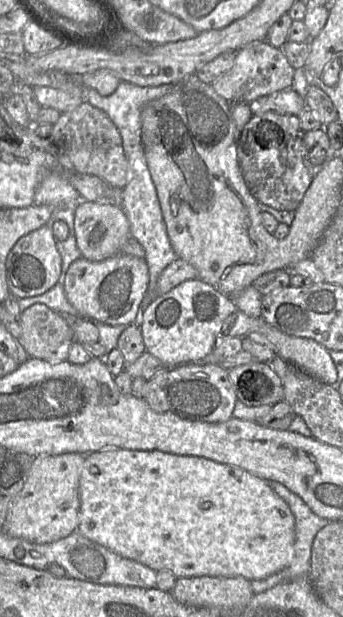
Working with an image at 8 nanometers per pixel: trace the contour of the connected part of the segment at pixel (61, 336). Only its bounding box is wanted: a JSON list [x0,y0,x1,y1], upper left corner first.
[18,303,74,362]

